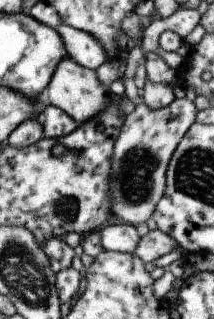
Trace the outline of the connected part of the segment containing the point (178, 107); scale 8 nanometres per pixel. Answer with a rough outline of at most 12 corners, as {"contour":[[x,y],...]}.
{"contour":[[132,40],[121,79],[135,108],[110,159],[110,213],[153,215],[173,152],[198,112],[186,98],[160,110],[133,80],[145,64]]}

